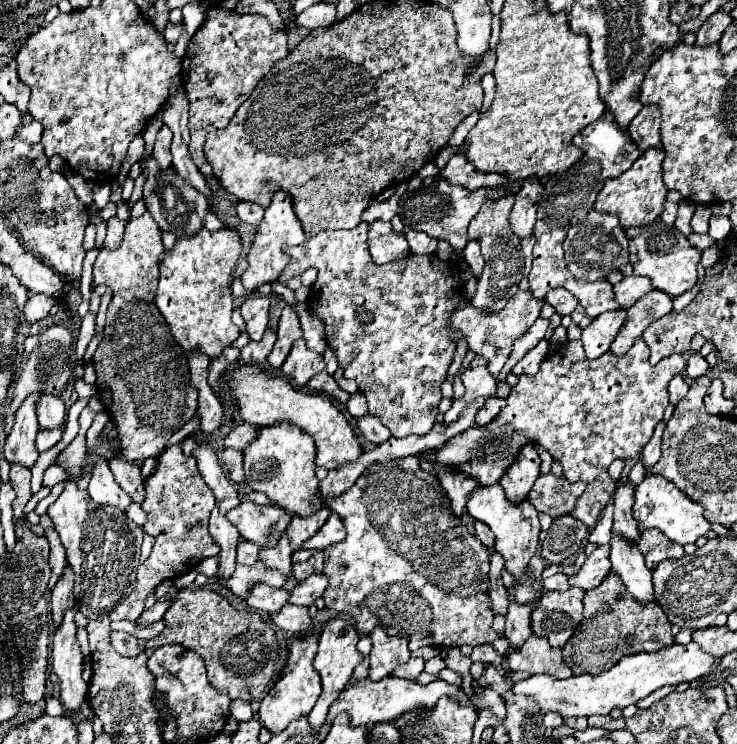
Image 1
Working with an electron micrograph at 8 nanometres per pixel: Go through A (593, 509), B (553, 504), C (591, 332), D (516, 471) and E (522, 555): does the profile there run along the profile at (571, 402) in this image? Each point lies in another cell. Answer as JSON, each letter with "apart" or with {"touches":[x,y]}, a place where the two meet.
{"A":{"touches":[596,478]},"B":{"touches":[574,482]},"C":{"touches":[586,355]},"D":{"touches":[516,455]},"E":{"touches":[488,484]}}

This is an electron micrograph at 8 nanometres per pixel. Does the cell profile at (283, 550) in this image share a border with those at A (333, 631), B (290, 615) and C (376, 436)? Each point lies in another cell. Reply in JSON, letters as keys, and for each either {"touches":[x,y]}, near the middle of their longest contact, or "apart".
{"A":"apart","B":"apart","C":"apart"}

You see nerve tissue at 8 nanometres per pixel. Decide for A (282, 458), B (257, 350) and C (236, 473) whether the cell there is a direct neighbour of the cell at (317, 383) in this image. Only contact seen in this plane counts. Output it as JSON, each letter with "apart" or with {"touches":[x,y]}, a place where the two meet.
{"A":"apart","B":"apart","C":"apart"}

